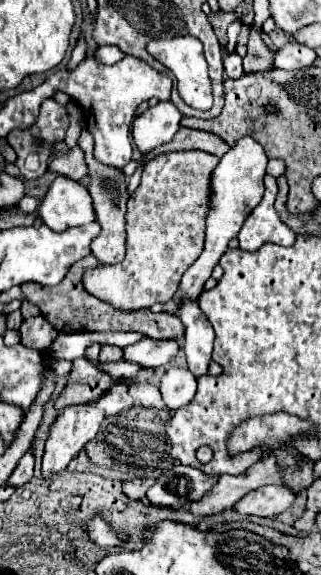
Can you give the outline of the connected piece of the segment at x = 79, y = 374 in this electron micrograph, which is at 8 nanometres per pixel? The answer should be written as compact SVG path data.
M78 358L72 362L72 370L68 374L68 384L60 392L60 396L54 402L56 416L64 410L64 406L76 406L76 404L90 404L92 400L98 400L108 388L112 388L114 378L100 372L98 366L86 358Z

